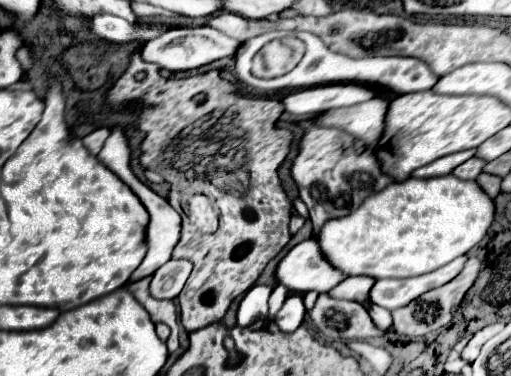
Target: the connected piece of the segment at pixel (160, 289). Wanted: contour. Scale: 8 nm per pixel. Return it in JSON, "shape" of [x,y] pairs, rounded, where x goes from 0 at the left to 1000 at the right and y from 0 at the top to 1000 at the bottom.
{"shape":[[[329,691],[313,707],[294,745],[294,787],[305,798],[341,798],[360,766],[376,718],[376,697],[368,691]]]}

